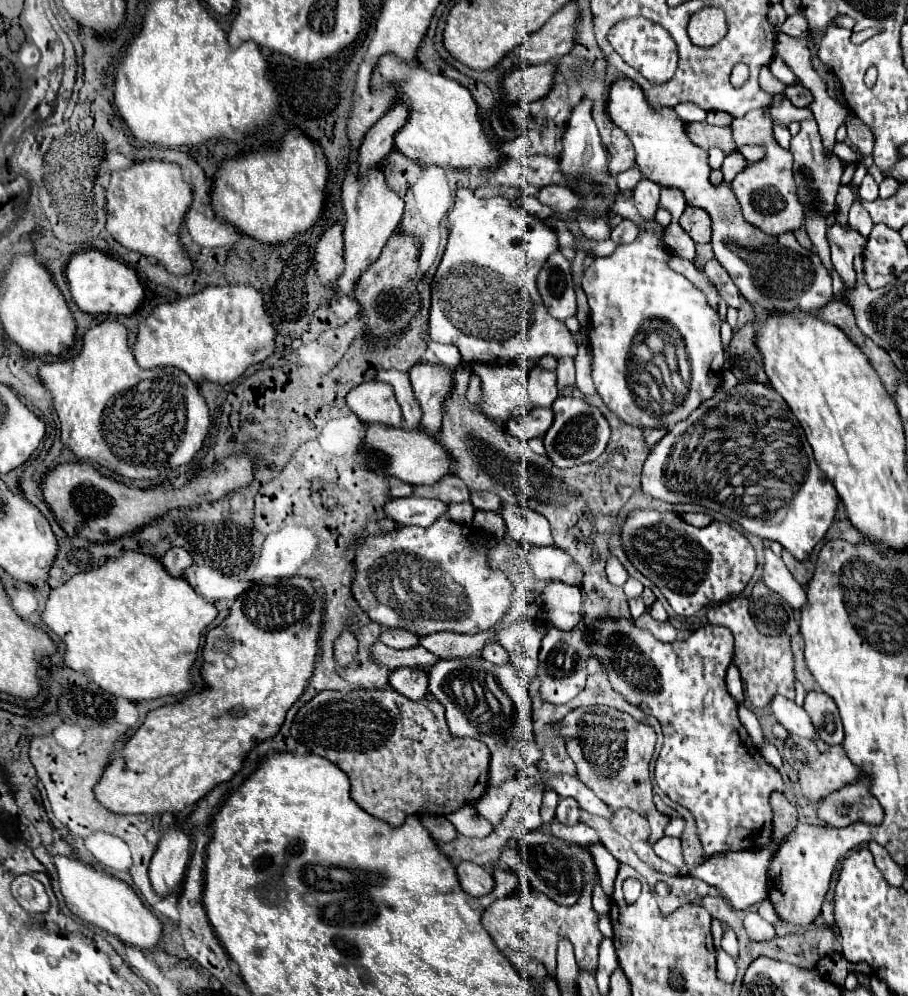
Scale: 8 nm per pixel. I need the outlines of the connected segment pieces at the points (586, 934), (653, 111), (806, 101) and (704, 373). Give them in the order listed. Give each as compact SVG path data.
M570 844L570 848L576 854L576 860L580 862L582 876L584 876L584 888L574 906L554 904L546 894L540 894L538 890L530 890L526 894L500 898L492 906L488 906L486 912L482 914L482 926L488 930L488 934L500 948L500 952L504 952L518 970L526 970L528 960L536 960L546 968L548 976L554 978L556 976L556 944L560 936L566 936L574 944L578 968L588 970L588 974L596 976L598 948L600 948L600 942L604 940L602 932L598 930L598 914L592 908L592 888L598 880L596 866L592 862L592 854L588 848L582 848L576 844Z
M620 78L610 88L608 114L612 122L632 140L636 164L646 178L662 186L680 188L688 206L700 206L710 214L714 256L754 308L784 312L800 308L802 312L818 314L824 306L828 306L828 302L834 300L830 272L820 262L818 254L800 246L792 232L778 236L764 234L760 228L744 220L740 204L728 184L714 186L710 182L708 176L712 168L708 164L708 152L688 140L684 134L684 122L672 108L650 106L644 90L640 90L634 80Z
M802 85L787 86L784 93L793 105L800 108L808 107L813 100L810 91Z
M640 232L636 242L628 246L618 246L614 254L596 258L588 270L584 272L582 288L588 296L590 304L590 324L588 324L588 340L590 340L590 356L592 356L592 382L596 392L602 396L604 404L628 426L640 426L651 430L657 425L670 428L668 419L659 421L650 415L650 404L636 398L628 382L628 358L632 340L636 336L636 318L662 318L674 330L680 332L690 366L692 380L688 394L678 406L676 422L684 420L692 410L696 410L704 400L712 398L720 386L724 350L720 338L720 318L706 302L704 294L682 274L668 268L666 260L670 250L666 250L664 242L650 232Z

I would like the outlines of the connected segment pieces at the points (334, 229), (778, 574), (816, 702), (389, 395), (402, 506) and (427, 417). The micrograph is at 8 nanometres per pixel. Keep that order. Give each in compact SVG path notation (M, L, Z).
M336 222L334 226L330 226L318 246L316 246L316 256L314 256L314 264L316 264L316 272L320 276L320 280L330 286L334 284L334 280L340 276L342 268L344 268L344 224Z
M764 546L764 570L762 582L776 594L780 594L794 610L804 606L804 588L792 578L782 558L776 556L768 546Z
M808 692L804 700L804 710L810 714L810 720L826 744L840 744L844 738L842 732L842 722L840 722L840 712L836 710L836 702L828 698L824 692Z
M376 380L352 388L346 396L346 406L362 422L380 422L394 428L402 422L402 412L392 386Z
M394 498L384 504L386 518L392 518L400 526L430 526L446 512L446 502L430 498Z
M422 362L410 370L410 382L422 410L420 426L434 436L442 424L442 400L452 390L452 372L440 364Z

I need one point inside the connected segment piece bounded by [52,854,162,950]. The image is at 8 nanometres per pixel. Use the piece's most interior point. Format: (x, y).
(97, 897)

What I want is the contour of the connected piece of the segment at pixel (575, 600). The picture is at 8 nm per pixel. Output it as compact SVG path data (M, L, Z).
M548 580L546 588L540 594L540 608L548 614L552 626L560 630L572 630L582 618L580 598L582 596L578 586L560 580Z

